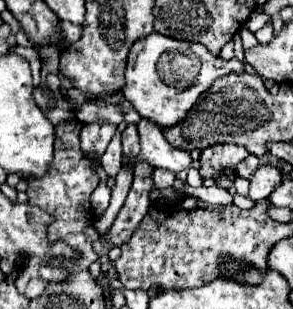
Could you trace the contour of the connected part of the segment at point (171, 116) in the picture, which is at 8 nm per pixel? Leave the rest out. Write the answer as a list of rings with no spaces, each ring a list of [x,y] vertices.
[[[152,33],[136,41],[130,49],[126,65],[126,87],[122,93],[142,119],[152,121],[160,129],[168,129],[170,125],[178,125],[184,121],[194,101],[206,89],[210,89],[210,85],[218,77],[242,71],[244,69],[238,59],[222,61],[220,57],[214,57],[208,49],[204,49],[200,43],[178,41],[160,33]]]

